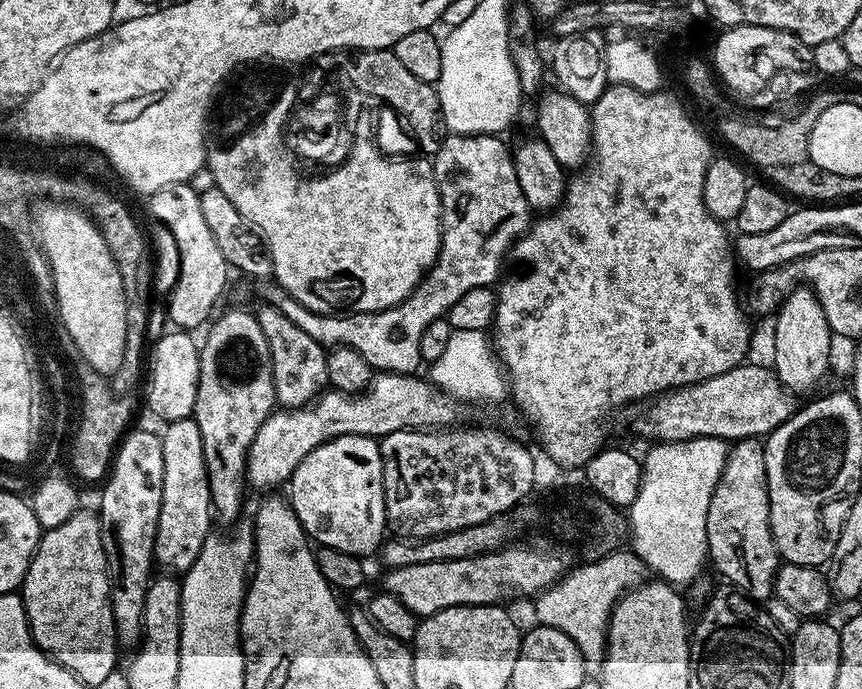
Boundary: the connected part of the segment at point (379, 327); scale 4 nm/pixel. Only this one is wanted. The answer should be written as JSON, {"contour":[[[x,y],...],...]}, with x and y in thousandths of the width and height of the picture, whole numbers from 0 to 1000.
{"contour":[[[520,194],[510,205],[510,216],[500,228],[501,251],[510,283],[510,367],[502,380],[497,396],[488,403],[487,414],[464,441],[452,444],[442,453],[410,453],[393,459],[379,459],[372,453],[350,444],[334,428],[328,418],[317,417],[314,440],[341,473],[350,473],[364,496],[377,502],[399,501],[408,504],[420,514],[433,537],[441,540],[466,540],[478,543],[490,528],[485,496],[490,496],[490,479],[499,473],[499,467],[519,460],[522,444],[541,427],[541,421],[564,418],[574,414],[581,405],[580,388],[586,388],[587,373],[594,364],[594,356],[613,335],[615,303],[610,293],[610,282],[606,282],[606,270],[601,270],[601,253],[596,253],[594,221],[584,209],[579,196],[551,197],[550,194]]]}

